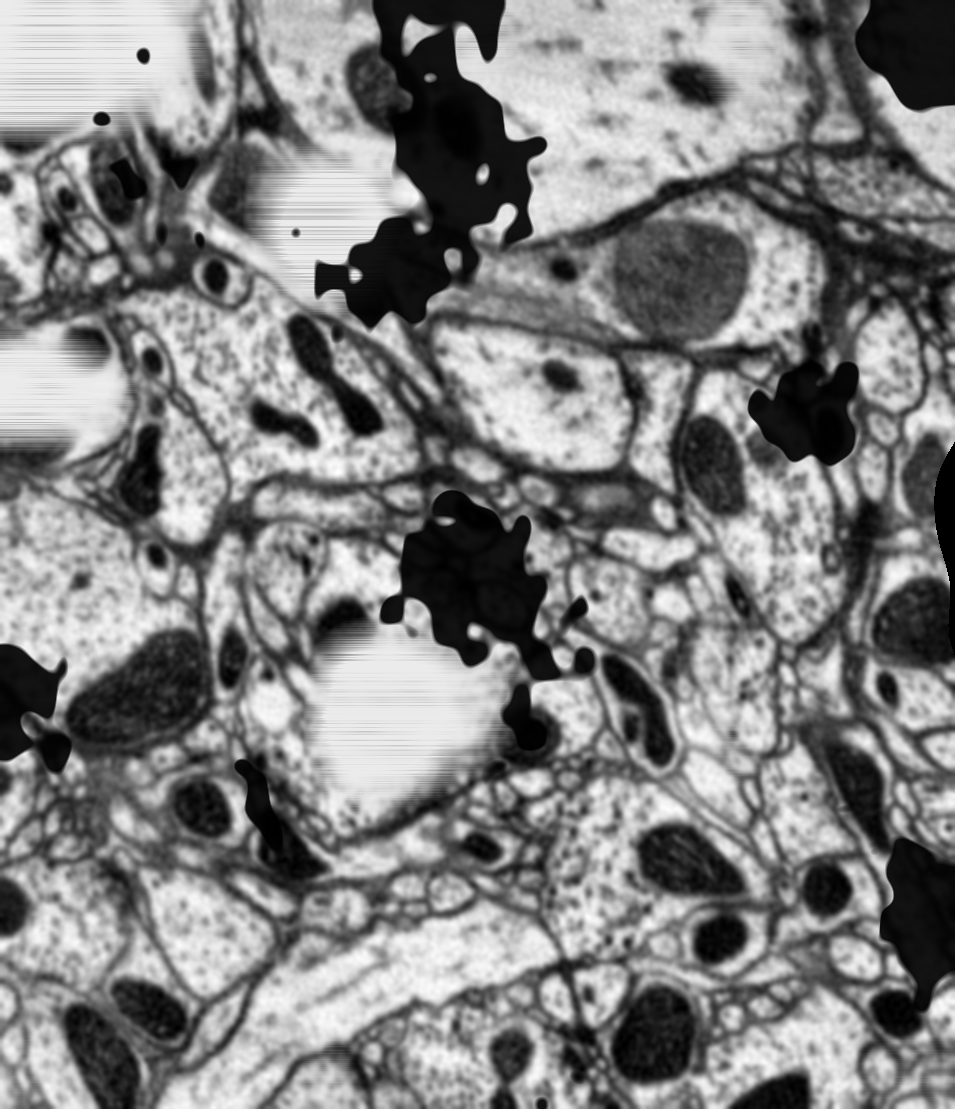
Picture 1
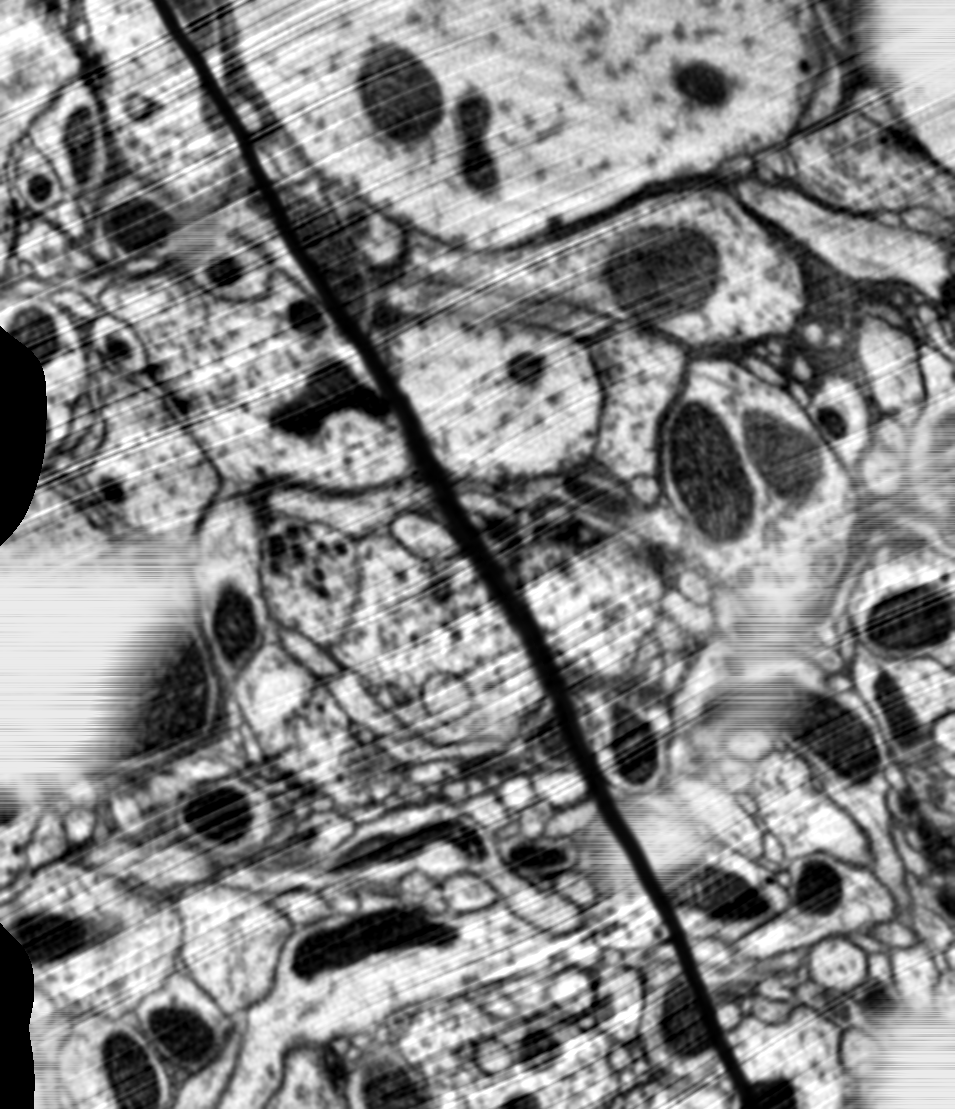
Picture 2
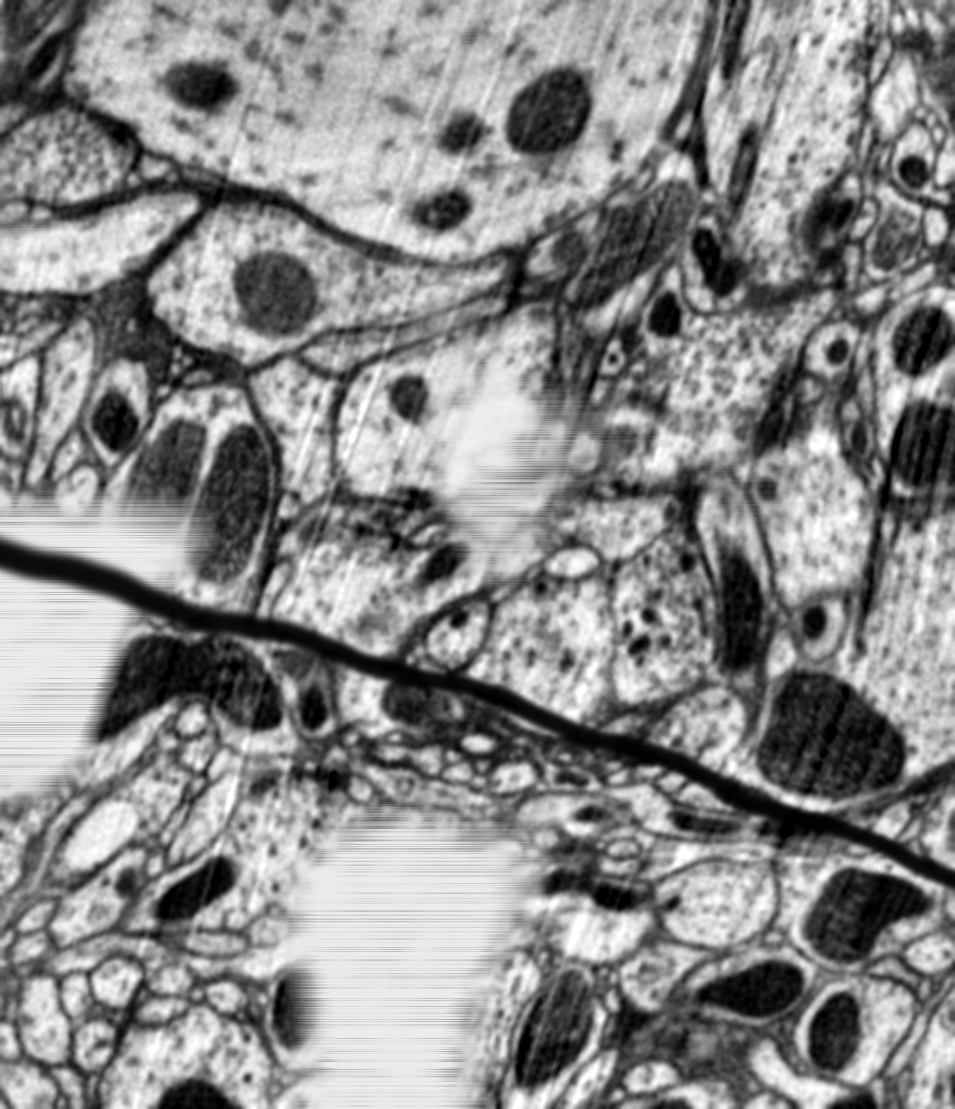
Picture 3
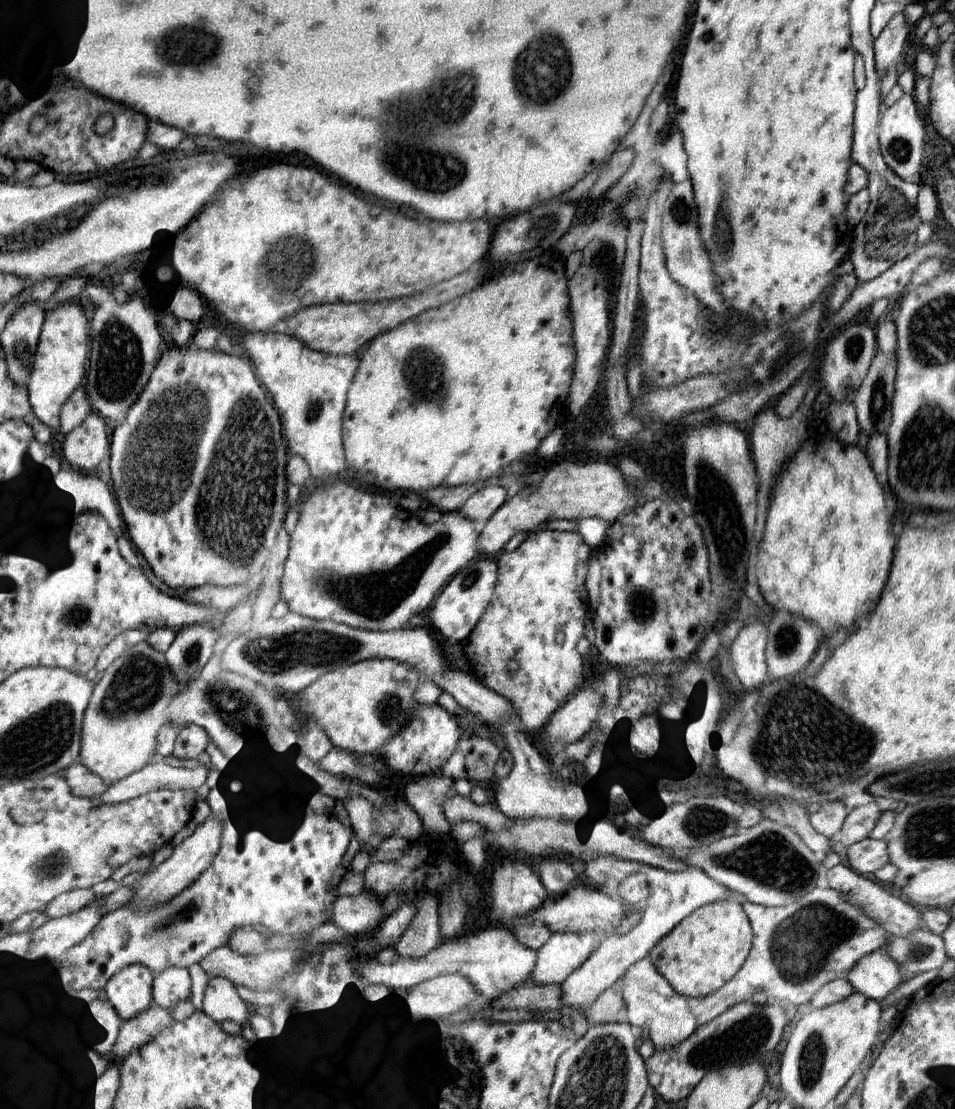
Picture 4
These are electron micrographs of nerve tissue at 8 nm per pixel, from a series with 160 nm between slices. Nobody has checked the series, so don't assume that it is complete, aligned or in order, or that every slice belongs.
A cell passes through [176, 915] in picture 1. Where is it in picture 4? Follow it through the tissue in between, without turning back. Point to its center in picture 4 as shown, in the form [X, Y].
[710, 947]

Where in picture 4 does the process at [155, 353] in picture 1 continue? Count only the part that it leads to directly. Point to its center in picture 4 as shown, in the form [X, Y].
[847, 356]

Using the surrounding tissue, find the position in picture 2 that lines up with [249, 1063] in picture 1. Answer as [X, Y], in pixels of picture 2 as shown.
[254, 1070]

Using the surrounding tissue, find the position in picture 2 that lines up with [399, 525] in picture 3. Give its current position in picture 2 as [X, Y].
[521, 518]

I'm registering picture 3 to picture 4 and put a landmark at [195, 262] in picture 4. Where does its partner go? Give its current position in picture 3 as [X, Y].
[189, 295]

